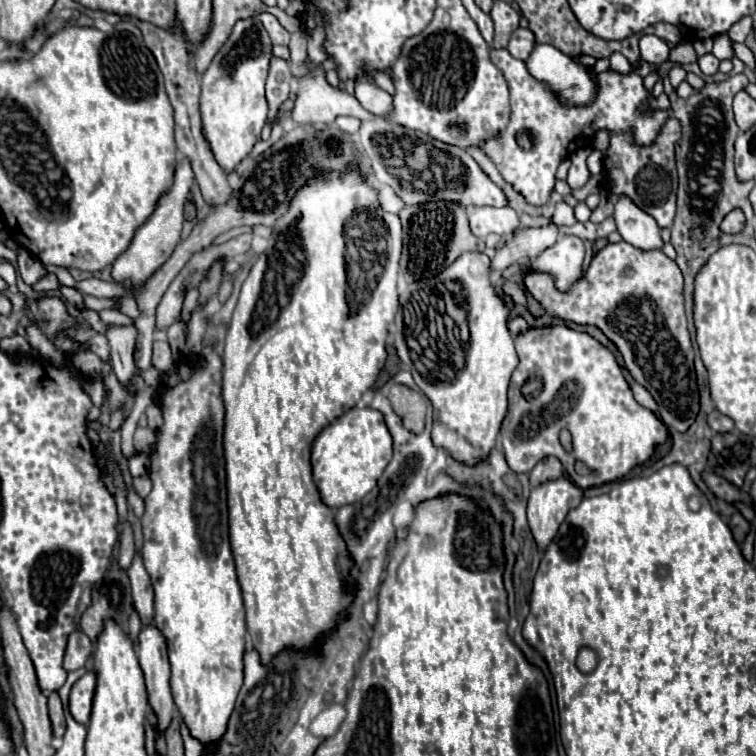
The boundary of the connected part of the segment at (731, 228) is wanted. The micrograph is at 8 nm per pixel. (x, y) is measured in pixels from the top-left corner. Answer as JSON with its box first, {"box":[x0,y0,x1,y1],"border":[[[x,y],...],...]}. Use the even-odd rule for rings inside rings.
{"box":[721,208,745,234],"border":[[[735,208],[735,212],[729,212],[723,218],[721,232],[725,232],[725,234],[739,234],[743,228],[745,228],[745,216],[743,216],[741,208]]]}

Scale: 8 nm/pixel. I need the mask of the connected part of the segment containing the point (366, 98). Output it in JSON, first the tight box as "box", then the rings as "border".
{"box":[355,78,391,118],"border":[[[359,78],[357,84],[355,84],[355,98],[359,100],[359,104],[365,110],[369,110],[369,112],[373,112],[377,116],[387,118],[391,114],[391,96],[385,90],[381,90],[379,86],[369,84],[363,78]]]}

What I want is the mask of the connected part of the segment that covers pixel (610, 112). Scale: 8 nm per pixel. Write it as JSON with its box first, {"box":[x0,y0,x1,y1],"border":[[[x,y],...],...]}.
{"box":[481,48,669,206],"border":[[[491,48],[491,62],[503,72],[509,92],[511,92],[511,120],[509,126],[489,136],[481,150],[493,160],[501,176],[515,186],[517,192],[525,196],[529,204],[541,206],[547,202],[553,186],[555,186],[555,170],[559,162],[575,148],[583,148],[585,140],[591,142],[593,134],[601,128],[607,128],[609,132],[623,132],[633,130],[637,144],[651,144],[667,120],[669,112],[655,110],[653,116],[641,114],[637,108],[641,104],[651,102],[651,94],[643,88],[643,78],[635,72],[621,76],[613,70],[597,74],[599,80],[599,94],[591,106],[575,106],[565,108],[557,102],[557,98],[549,92],[549,88],[541,82],[537,82],[529,72],[523,60],[513,58],[505,48],[495,50]]]}

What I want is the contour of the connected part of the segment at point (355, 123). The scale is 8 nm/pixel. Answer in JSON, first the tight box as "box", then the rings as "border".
{"box":[335,116,359,134],"border":[[[339,116],[339,118],[335,120],[335,124],[337,124],[341,130],[349,132],[349,134],[355,134],[355,132],[359,130],[359,120],[357,120],[357,118],[351,118],[351,116]]]}

